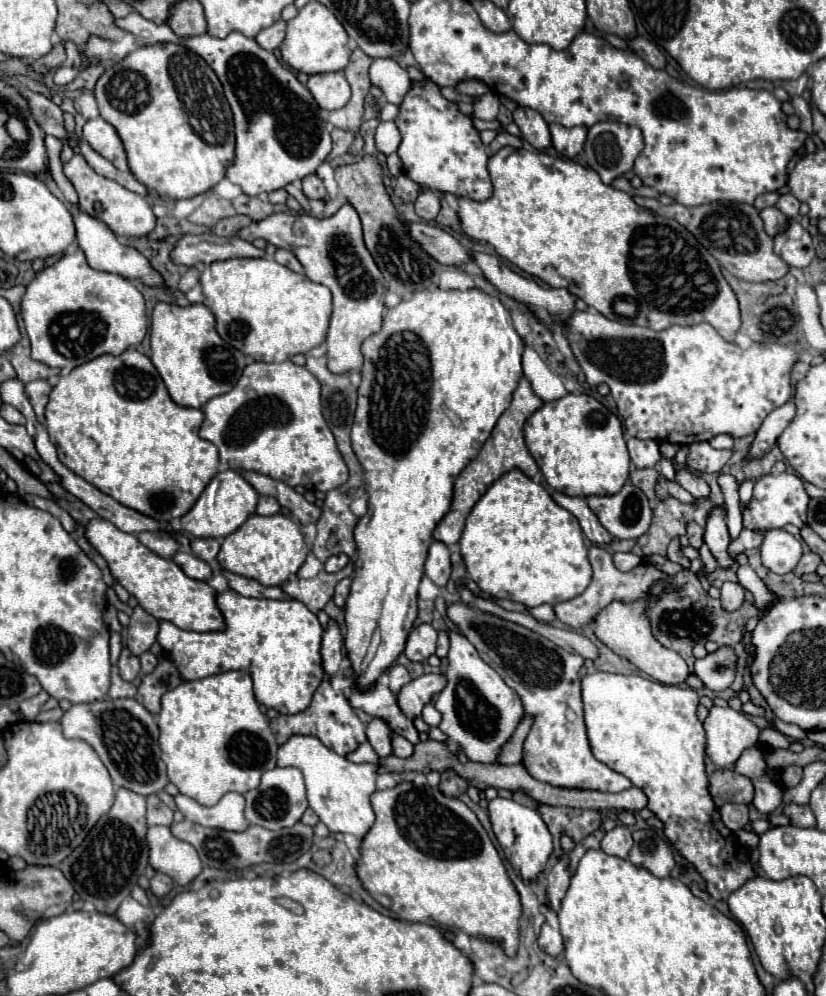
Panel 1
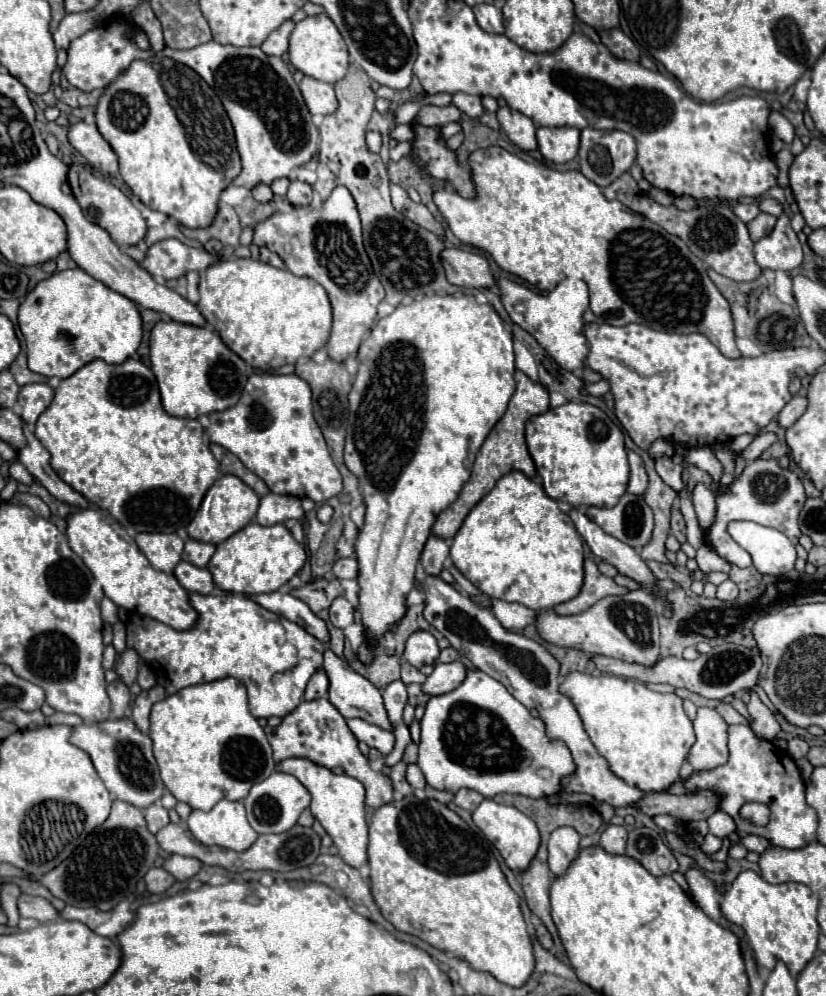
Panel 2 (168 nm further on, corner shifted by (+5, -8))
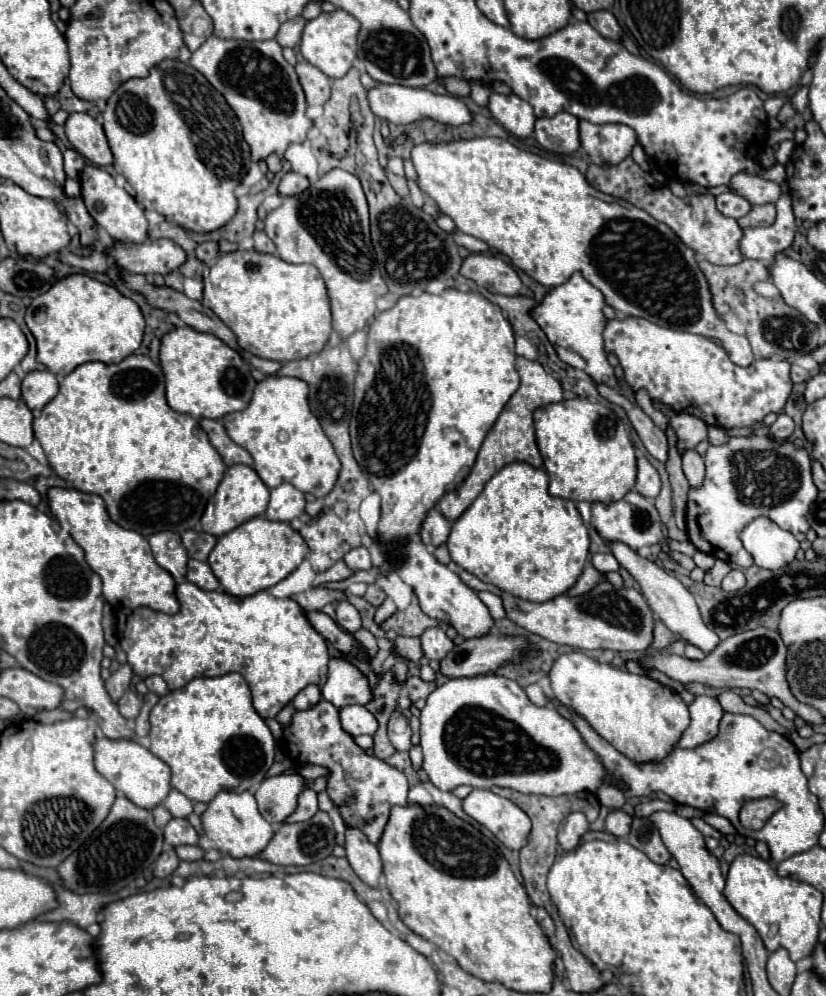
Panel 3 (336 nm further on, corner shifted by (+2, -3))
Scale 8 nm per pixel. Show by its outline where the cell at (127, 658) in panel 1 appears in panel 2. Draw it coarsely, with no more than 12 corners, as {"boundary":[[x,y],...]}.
{"boundary":[[115,678],[107,686],[113,716],[123,718],[131,702],[129,688]]}

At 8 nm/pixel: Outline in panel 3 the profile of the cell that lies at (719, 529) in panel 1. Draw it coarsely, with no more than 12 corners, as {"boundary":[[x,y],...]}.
{"boundary":[[682,451],[682,469],[692,487],[704,481],[704,459]]}

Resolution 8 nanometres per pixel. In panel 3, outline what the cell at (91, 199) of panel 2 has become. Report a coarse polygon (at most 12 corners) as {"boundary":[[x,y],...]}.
{"boundary":[[86,165],[82,201],[124,243],[144,243],[144,209],[110,173]]}

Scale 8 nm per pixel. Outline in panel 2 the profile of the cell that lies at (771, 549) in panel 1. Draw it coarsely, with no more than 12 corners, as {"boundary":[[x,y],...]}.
{"boundary":[[731,522],[729,534],[761,574],[795,566],[785,534],[755,522]]}

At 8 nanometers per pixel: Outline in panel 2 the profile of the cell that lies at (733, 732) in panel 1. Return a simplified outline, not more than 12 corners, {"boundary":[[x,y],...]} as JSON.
{"boundary":[[713,708],[693,720],[695,770],[713,770],[729,758],[727,724]]}

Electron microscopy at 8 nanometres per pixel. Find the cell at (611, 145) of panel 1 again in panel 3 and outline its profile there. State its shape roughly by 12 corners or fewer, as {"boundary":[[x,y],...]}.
{"boundary":[[580,121],[596,165],[618,165],[636,145],[628,125]]}

